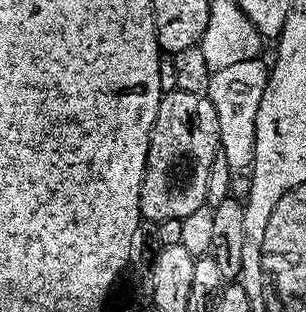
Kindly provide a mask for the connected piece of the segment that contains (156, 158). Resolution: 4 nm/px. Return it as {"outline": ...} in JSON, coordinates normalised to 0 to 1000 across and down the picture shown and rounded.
{"outline":[[[588,285],[539,292],[497,397],[477,548],[458,603],[464,699],[493,699],[493,715],[513,718],[595,702],[641,679],[641,667],[670,660],[680,551],[693,551],[693,513],[719,490],[722,452],[712,349],[673,301]]]}

